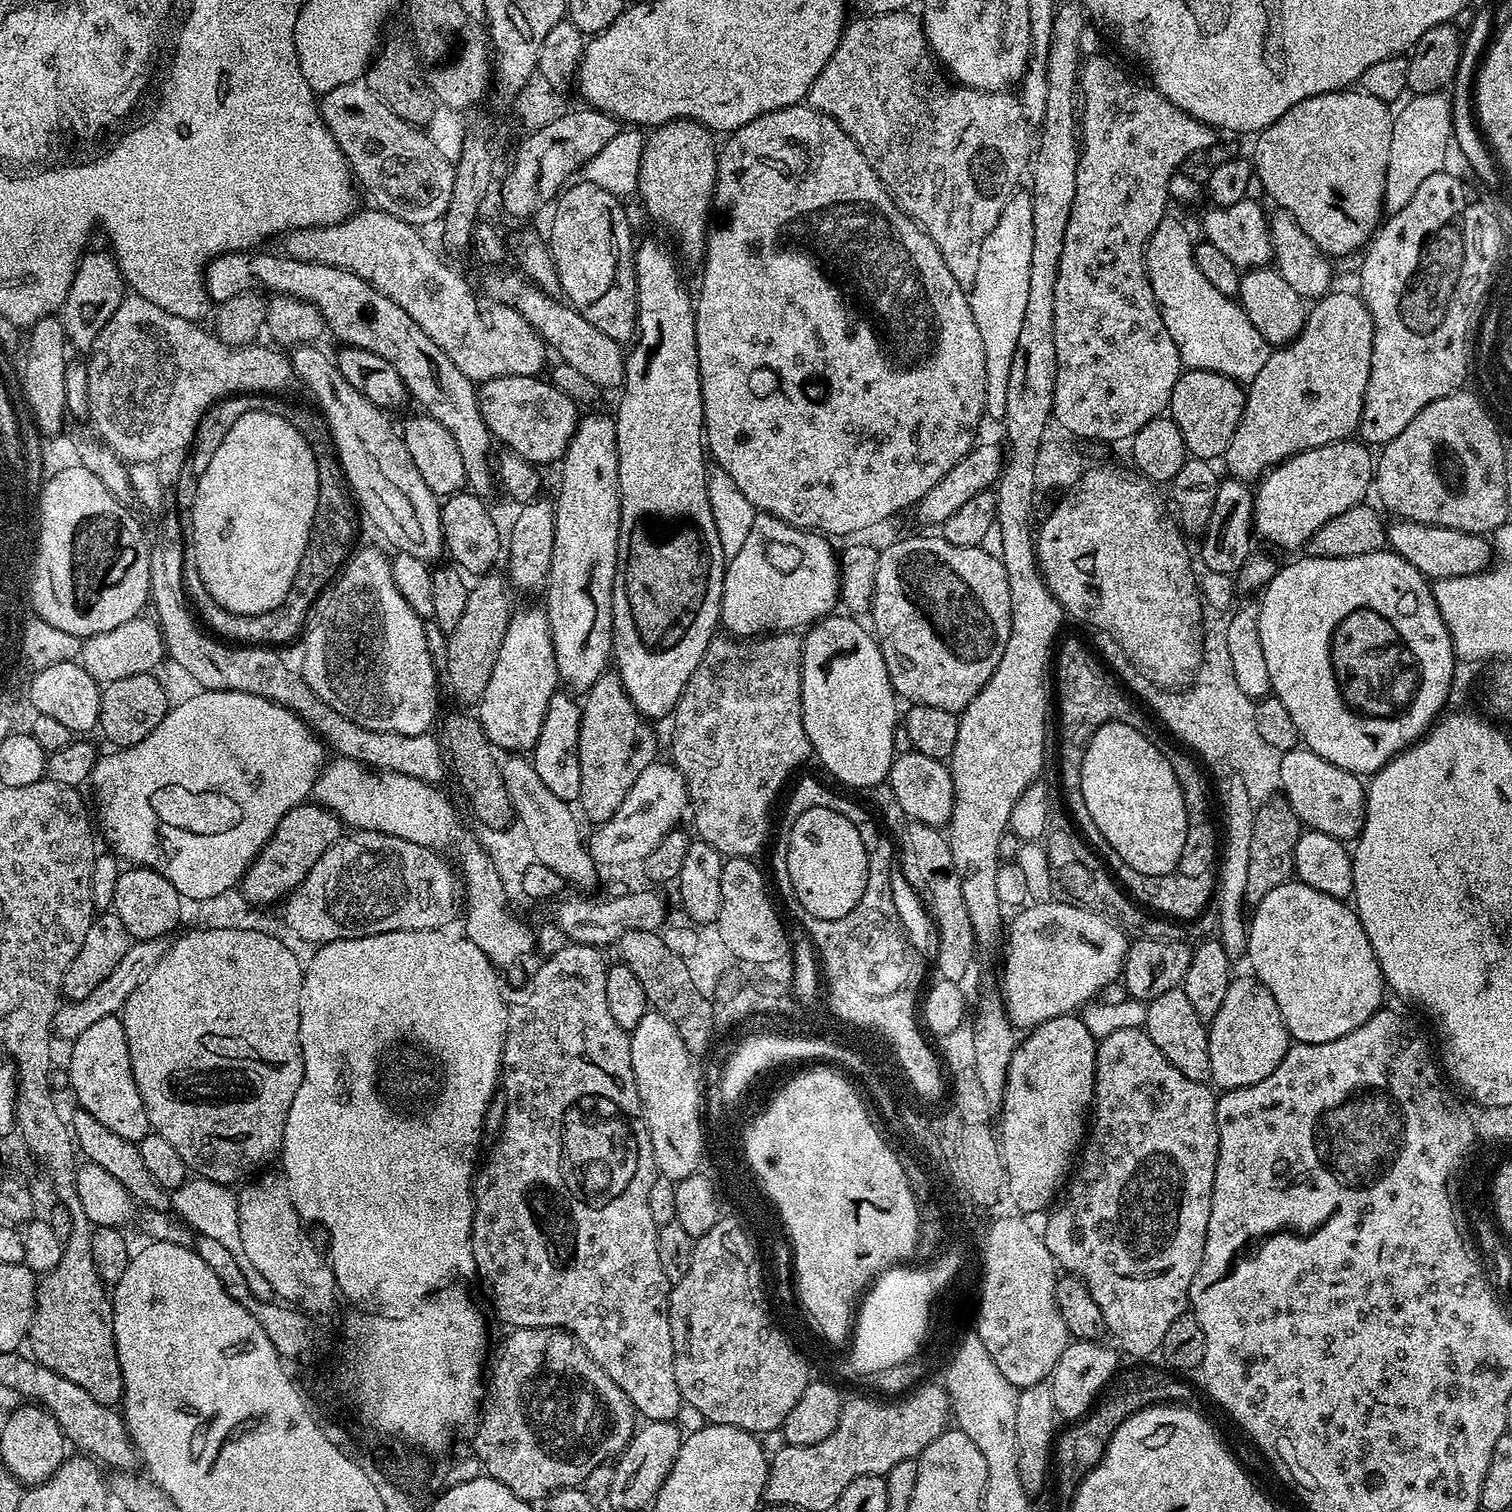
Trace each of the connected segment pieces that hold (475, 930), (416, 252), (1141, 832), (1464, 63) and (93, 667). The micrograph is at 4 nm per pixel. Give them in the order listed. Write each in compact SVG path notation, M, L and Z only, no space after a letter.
M336 758L336 761L329 763L316 779L314 789L314 800L317 804L323 804L340 817L345 825L353 829L373 828L386 834L394 834L398 838L406 838L408 842L418 842L418 846L426 846L433 850L444 850L444 847L451 842L460 851L460 860L468 870L468 876L476 880L476 884L467 885L466 908L468 912L468 929L466 935L484 954L492 959L497 969L505 970L511 964L519 962L523 956L528 956L537 951L537 933L528 924L523 924L512 912L507 912L506 899L504 896L503 884L499 878L498 870L495 869L491 856L484 850L483 845L475 838L467 827L460 825L456 812L452 809L450 801L446 800L439 792L435 783L427 780L419 780L414 776L407 776L402 772L387 772L385 770L373 770L360 763L359 760L345 760Z
M375 206L357 211L337 224L317 228L294 228L283 237L283 251L295 260L345 268L368 280L386 294L474 382L498 376L540 376L550 349L532 329L530 322L510 306L491 300L483 291L471 288L460 272L455 272L430 245L415 224L402 222L394 214Z
M1121 720L1102 725L1090 737L1082 758L1081 790L1090 820L1102 830L1103 837L1135 870L1148 875L1170 875L1180 867L1182 846L1186 843L1188 820L1179 780L1165 758L1159 743L1144 736Z
M1477 11L1473 18L1472 27L1466 32L1462 40L1462 51L1460 54L1460 65L1456 71L1454 87L1451 89L1452 97L1452 134L1469 162L1471 171L1476 172L1475 178L1481 185L1494 186L1499 178L1500 171L1497 168L1497 161L1478 127L1477 117L1474 115L1474 81L1478 71L1478 65L1486 51L1486 45L1494 32L1494 16L1491 11Z
M143 615L135 616L130 622L122 622L122 626L114 626L114 630L89 636L81 643L79 663L97 684L118 682L118 678L130 678L134 674L152 674L157 671L156 667L161 667L160 659L166 656L164 633L155 619L144 619Z

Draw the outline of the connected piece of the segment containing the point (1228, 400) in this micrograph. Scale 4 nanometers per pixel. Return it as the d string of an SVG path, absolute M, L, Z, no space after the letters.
M1197 368L1181 371L1172 391L1170 415L1178 430L1182 430L1189 457L1209 462L1223 457L1226 446L1230 446L1230 438L1234 438L1234 430L1238 430L1245 395L1241 381L1233 380L1231 376Z

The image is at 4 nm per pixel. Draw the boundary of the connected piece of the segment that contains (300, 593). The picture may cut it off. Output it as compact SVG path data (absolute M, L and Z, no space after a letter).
M198 578L185 579L184 586L193 609L206 625L207 631L236 646L281 646L280 644L290 643L295 636L297 639L308 623L308 612L312 609L312 603L324 591L320 584L292 584L290 594L286 594L284 601L274 606L274 610L257 616L239 616L216 604L210 590L206 590L206 586Z

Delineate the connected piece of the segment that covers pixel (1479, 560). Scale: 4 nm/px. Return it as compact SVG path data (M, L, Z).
M1403 518L1393 519L1387 525L1386 544L1391 551L1406 558L1406 562L1410 562L1410 566L1417 568L1432 582L1482 572L1494 560L1494 549L1483 535L1462 530L1450 530L1446 526L1419 524Z

